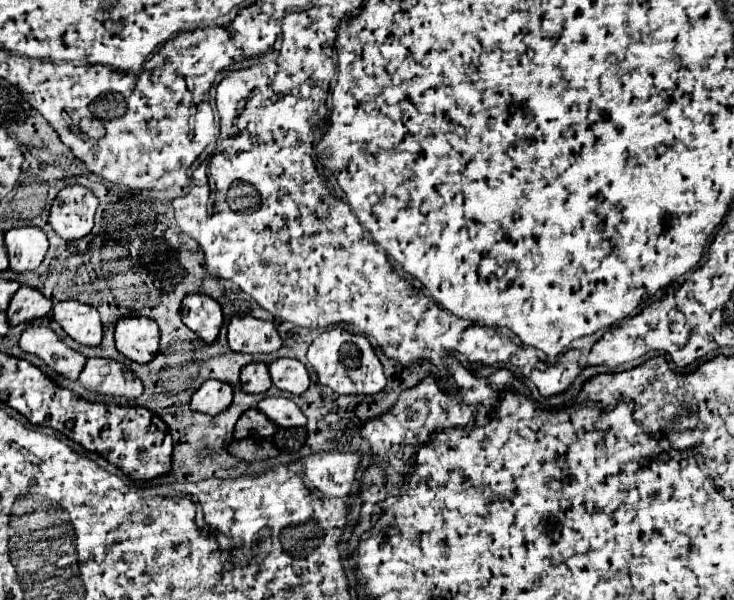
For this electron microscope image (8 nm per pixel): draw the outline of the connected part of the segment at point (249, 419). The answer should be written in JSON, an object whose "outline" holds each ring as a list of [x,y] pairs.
{"outline":[[[248,409],[236,423],[234,437],[236,439],[246,439],[246,437],[268,437],[276,431],[278,427],[262,415],[258,409]]]}

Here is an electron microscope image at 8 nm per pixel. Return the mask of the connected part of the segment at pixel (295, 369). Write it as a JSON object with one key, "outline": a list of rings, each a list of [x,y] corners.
{"outline":[[[274,359],[268,367],[274,385],[282,391],[300,395],[310,387],[310,375],[306,367],[296,359]]]}

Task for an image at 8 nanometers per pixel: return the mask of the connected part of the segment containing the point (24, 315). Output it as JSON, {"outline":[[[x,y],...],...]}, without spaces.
{"outline":[[[20,285],[20,289],[14,293],[10,307],[6,309],[6,315],[10,319],[10,325],[26,323],[30,319],[44,317],[52,309],[52,301],[44,297],[38,289],[30,285]]]}

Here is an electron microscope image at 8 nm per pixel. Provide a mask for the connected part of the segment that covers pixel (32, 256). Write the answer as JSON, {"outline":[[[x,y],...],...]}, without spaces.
{"outline":[[[40,227],[10,229],[4,241],[10,257],[10,269],[14,273],[36,269],[48,251],[48,237]]]}

